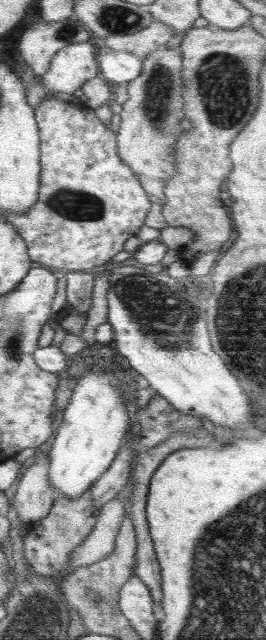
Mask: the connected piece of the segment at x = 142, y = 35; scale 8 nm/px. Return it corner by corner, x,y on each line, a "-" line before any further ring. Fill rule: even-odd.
154,18
153,22
149,23
143,30
127,38
122,39
117,34
107,36
105,38
105,47
125,51
130,50
143,59
151,51
155,51
157,47
166,45
173,36
173,27

